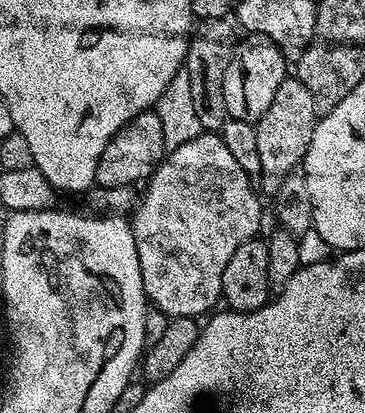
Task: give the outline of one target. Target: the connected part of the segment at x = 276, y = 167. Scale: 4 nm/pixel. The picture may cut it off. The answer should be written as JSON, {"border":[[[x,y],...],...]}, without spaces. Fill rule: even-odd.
{"border":[[[287,76],[275,91],[267,112],[263,112],[263,116],[255,123],[259,136],[259,186],[262,186],[262,191],[266,190],[266,195],[276,194],[279,184],[283,184],[283,180],[287,180],[287,176],[304,163],[318,117],[315,96],[307,92],[307,84],[303,84],[295,76]]]}

